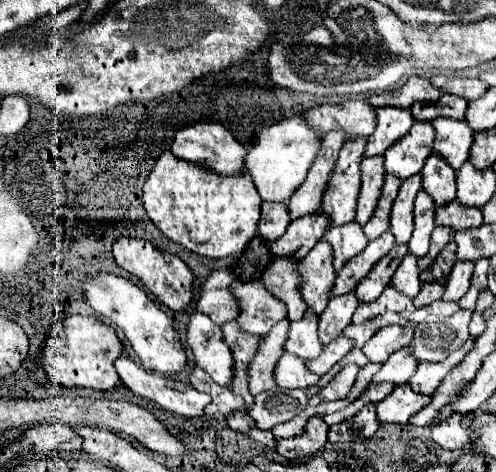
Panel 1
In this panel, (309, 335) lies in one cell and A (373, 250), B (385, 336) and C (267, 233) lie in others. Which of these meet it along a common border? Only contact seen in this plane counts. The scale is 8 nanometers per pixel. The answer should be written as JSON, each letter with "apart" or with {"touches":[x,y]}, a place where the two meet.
{"A":"apart","B":"apart","C":"apart"}

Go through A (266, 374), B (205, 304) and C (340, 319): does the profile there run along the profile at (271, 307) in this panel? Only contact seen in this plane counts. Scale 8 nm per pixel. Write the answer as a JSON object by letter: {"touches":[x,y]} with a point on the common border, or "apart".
{"A":{"touches":[273,327]},"B":{"touches":[234,299]},"C":"apart"}

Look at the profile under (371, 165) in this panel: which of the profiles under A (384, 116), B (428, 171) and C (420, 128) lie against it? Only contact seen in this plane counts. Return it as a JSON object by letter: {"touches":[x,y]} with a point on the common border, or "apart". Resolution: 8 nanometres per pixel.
{"A":{"touches":[373,155]},"B":"apart","C":{"touches":[383,165]}}

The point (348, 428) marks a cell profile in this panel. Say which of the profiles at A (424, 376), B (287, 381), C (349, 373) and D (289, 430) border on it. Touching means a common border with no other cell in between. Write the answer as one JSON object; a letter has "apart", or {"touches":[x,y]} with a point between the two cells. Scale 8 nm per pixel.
{"A":"apart","B":"apart","C":"apart","D":"apart"}

